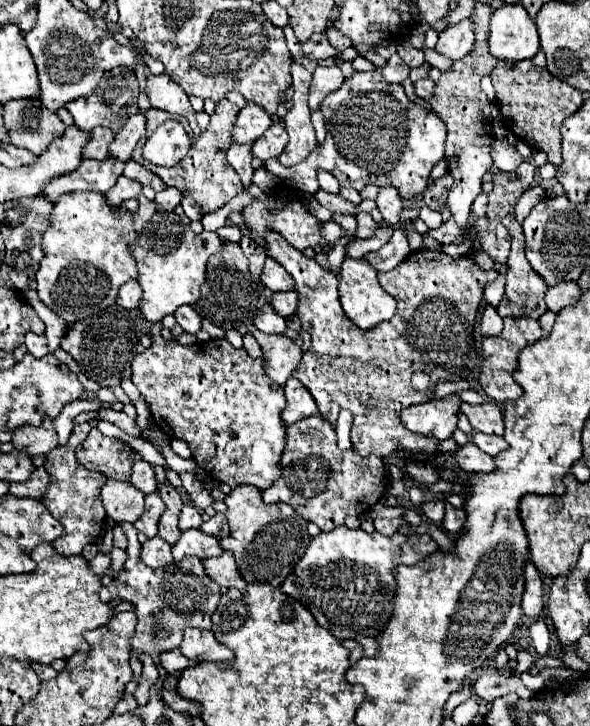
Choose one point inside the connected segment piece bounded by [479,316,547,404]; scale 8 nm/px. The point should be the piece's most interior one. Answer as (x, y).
(500, 354)

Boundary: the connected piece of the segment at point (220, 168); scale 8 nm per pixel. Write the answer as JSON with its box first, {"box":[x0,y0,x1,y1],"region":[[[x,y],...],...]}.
{"box":[133,100,243,212],"region":[[[219,100],[215,112],[211,114],[209,128],[205,132],[201,132],[199,138],[193,138],[193,146],[191,146],[189,154],[173,168],[163,168],[163,166],[155,166],[155,164],[147,162],[141,156],[139,148],[133,152],[133,160],[137,160],[139,164],[143,164],[151,172],[155,172],[167,186],[177,188],[183,196],[191,196],[203,208],[203,212],[215,212],[217,208],[225,206],[231,198],[235,198],[237,194],[243,192],[243,184],[241,184],[237,172],[233,172],[233,166],[227,162],[227,150],[233,142],[233,124],[237,120],[237,112],[239,112],[239,108],[235,104],[231,104],[229,100]]]}

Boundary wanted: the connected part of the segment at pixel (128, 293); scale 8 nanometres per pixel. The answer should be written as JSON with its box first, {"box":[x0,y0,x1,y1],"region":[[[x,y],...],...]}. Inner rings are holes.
{"box":[117,280,141,308],"region":[[[129,280],[127,284],[121,286],[117,294],[117,304],[123,308],[137,308],[139,302],[141,302],[141,286],[137,284],[137,280]]]}

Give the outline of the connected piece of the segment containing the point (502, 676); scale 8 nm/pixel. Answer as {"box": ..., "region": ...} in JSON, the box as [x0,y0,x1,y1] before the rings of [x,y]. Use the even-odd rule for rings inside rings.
{"box":[473,668,533,702],"region":[[[487,668],[473,684],[473,690],[485,702],[493,702],[495,698],[505,696],[505,694],[517,694],[519,698],[533,696],[533,692],[525,688],[519,676],[511,674],[509,670],[499,670],[499,668]]]}

